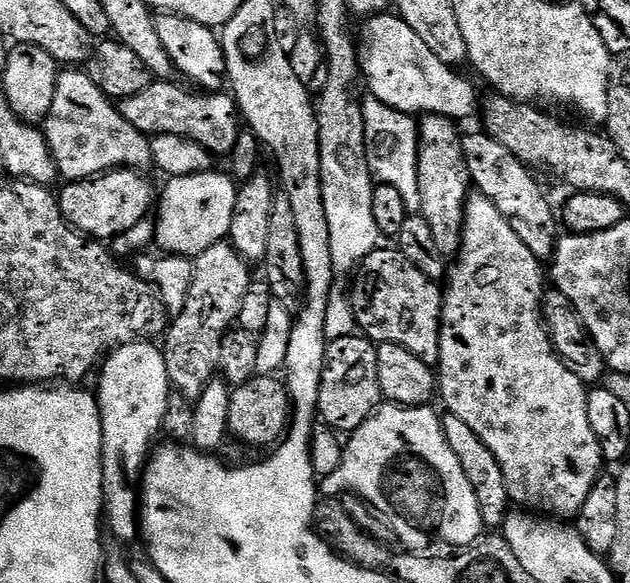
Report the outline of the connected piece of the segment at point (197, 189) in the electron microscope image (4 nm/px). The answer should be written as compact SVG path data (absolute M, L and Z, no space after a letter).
M211 170L202 174L190 174L186 177L170 177L164 187L164 196L159 196L158 211L160 216L155 216L156 238L155 246L160 246L161 252L169 255L182 255L195 257L206 253L215 243L222 243L228 239L230 221L233 220L234 205L236 204L237 184L226 175Z

